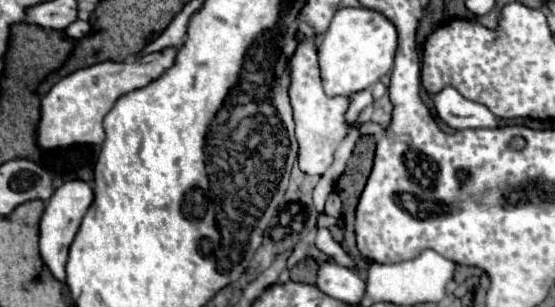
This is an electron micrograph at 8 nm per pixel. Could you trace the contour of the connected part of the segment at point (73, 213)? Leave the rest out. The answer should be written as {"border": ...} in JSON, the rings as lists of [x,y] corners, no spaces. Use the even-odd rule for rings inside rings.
{"border":[[[67,181],[65,185],[61,185],[51,195],[51,199],[45,205],[45,211],[43,211],[41,223],[39,223],[39,253],[41,253],[43,263],[49,267],[53,277],[57,277],[59,281],[65,281],[67,253],[69,253],[73,237],[75,237],[75,233],[81,225],[83,215],[89,209],[91,201],[93,201],[93,189],[91,189],[89,183],[85,183],[85,181]]]}

